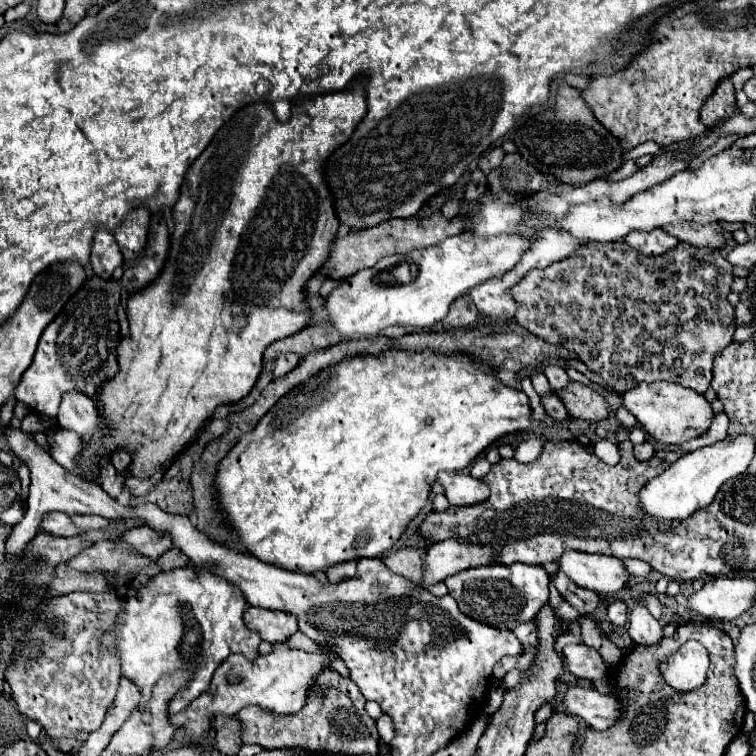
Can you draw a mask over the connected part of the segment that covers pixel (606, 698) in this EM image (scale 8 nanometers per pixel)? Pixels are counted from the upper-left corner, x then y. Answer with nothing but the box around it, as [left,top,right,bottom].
[563,687,621,731]

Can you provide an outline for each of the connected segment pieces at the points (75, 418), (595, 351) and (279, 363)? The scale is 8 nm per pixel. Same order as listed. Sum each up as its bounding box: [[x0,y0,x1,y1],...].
[[57,391,99,439],[511,241,737,393],[275,353,301,377]]

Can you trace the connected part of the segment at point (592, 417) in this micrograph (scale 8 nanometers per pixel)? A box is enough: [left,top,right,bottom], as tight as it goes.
[559,381,609,421]

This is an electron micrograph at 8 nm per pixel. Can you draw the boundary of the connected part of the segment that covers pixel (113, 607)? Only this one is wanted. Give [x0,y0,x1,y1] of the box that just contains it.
[7,591,125,739]

